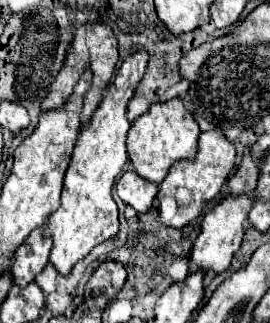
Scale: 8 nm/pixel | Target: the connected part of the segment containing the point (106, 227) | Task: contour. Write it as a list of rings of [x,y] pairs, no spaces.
[[[135,52],[123,60],[115,80],[105,90],[97,110],[93,112],[89,122],[81,126],[81,134],[75,144],[71,164],[65,172],[61,206],[57,208],[55,214],[49,216],[49,222],[43,232],[47,238],[53,240],[49,264],[55,266],[55,270],[61,276],[69,276],[71,268],[81,258],[85,258],[97,244],[113,238],[119,232],[119,220],[117,220],[119,212],[111,192],[117,174],[123,170],[127,162],[125,138],[131,124],[127,122],[125,112],[139,80],[145,74],[147,58],[149,58],[147,52]]]

